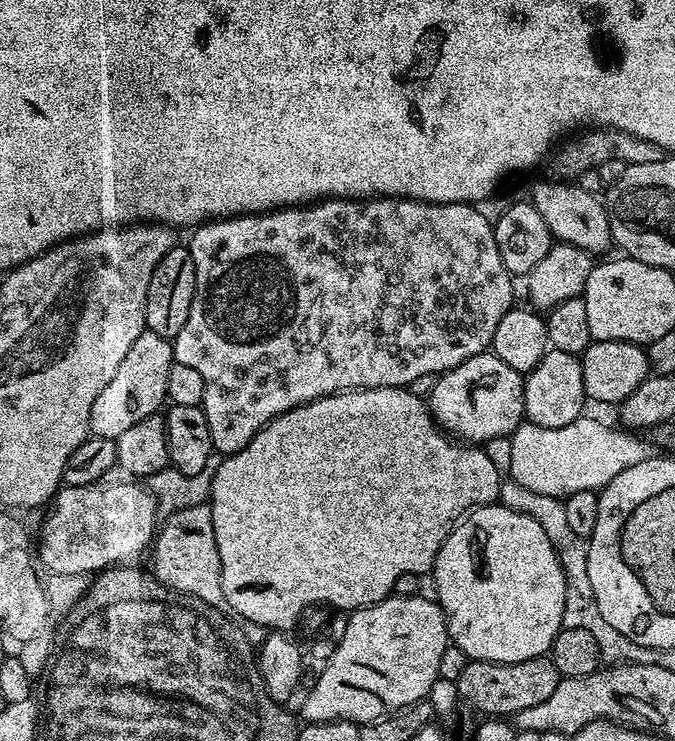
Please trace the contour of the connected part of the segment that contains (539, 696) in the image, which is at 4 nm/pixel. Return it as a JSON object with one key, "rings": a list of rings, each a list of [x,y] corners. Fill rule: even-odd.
{"rings":[[[547,655],[530,658],[526,662],[499,664],[489,660],[469,660],[462,678],[454,681],[459,699],[469,700],[478,711],[488,718],[512,718],[517,712],[538,706],[554,694],[554,686],[561,680],[560,671]]]}

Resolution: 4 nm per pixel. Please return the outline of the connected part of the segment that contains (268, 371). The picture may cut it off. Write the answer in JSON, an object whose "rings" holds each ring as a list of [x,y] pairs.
{"rings":[[[369,198],[367,200],[322,200],[311,206],[289,206],[277,208],[271,212],[257,212],[243,216],[226,216],[209,220],[197,227],[191,233],[192,241],[186,244],[188,253],[192,255],[194,262],[194,274],[196,275],[196,289],[194,290],[194,302],[190,302],[190,318],[186,318],[186,326],[178,330],[178,334],[171,341],[172,355],[175,363],[182,366],[190,366],[198,370],[206,382],[206,394],[204,395],[203,409],[206,414],[206,422],[210,426],[210,442],[213,449],[219,452],[221,457],[232,456],[238,450],[242,450],[266,425],[284,412],[297,408],[299,404],[309,404],[323,396],[333,396],[336,392],[350,392],[354,388],[403,388],[412,386],[415,380],[423,376],[435,377],[437,374],[449,372],[451,368],[458,367],[462,362],[474,358],[478,354],[489,351],[494,338],[494,330],[498,330],[498,322],[502,322],[502,314],[506,314],[513,308],[512,283],[514,277],[511,272],[502,266],[502,254],[498,254],[498,242],[496,241],[496,230],[493,221],[487,220],[471,204],[431,204],[425,200],[405,200],[403,198]]]}

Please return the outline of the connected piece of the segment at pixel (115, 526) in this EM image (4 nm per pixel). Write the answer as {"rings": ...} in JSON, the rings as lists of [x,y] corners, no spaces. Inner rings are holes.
{"rings":[[[97,482],[73,488],[64,486],[56,493],[47,509],[48,517],[40,528],[40,560],[49,568],[49,573],[87,577],[121,562],[131,561],[128,560],[131,556],[138,555],[144,547],[145,551],[153,543],[158,531],[158,505],[155,495],[147,487],[139,488],[136,485],[139,483],[136,482],[108,483]]]}

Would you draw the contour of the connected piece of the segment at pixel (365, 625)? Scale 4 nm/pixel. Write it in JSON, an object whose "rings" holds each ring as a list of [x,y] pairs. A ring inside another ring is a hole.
{"rings":[[[389,594],[384,600],[378,601],[365,608],[357,608],[348,616],[346,622],[346,634],[336,641],[336,649],[326,666],[322,675],[315,677],[312,689],[308,692],[308,697],[304,700],[304,720],[310,724],[321,724],[331,720],[349,720],[351,724],[365,724],[371,720],[376,720],[380,716],[386,716],[389,712],[397,712],[399,708],[410,706],[410,702],[418,702],[425,699],[431,693],[434,682],[438,679],[438,661],[442,659],[442,650],[450,643],[448,638],[448,623],[444,621],[444,611],[440,609],[439,603],[435,599],[427,600],[424,596],[396,596]]]}

